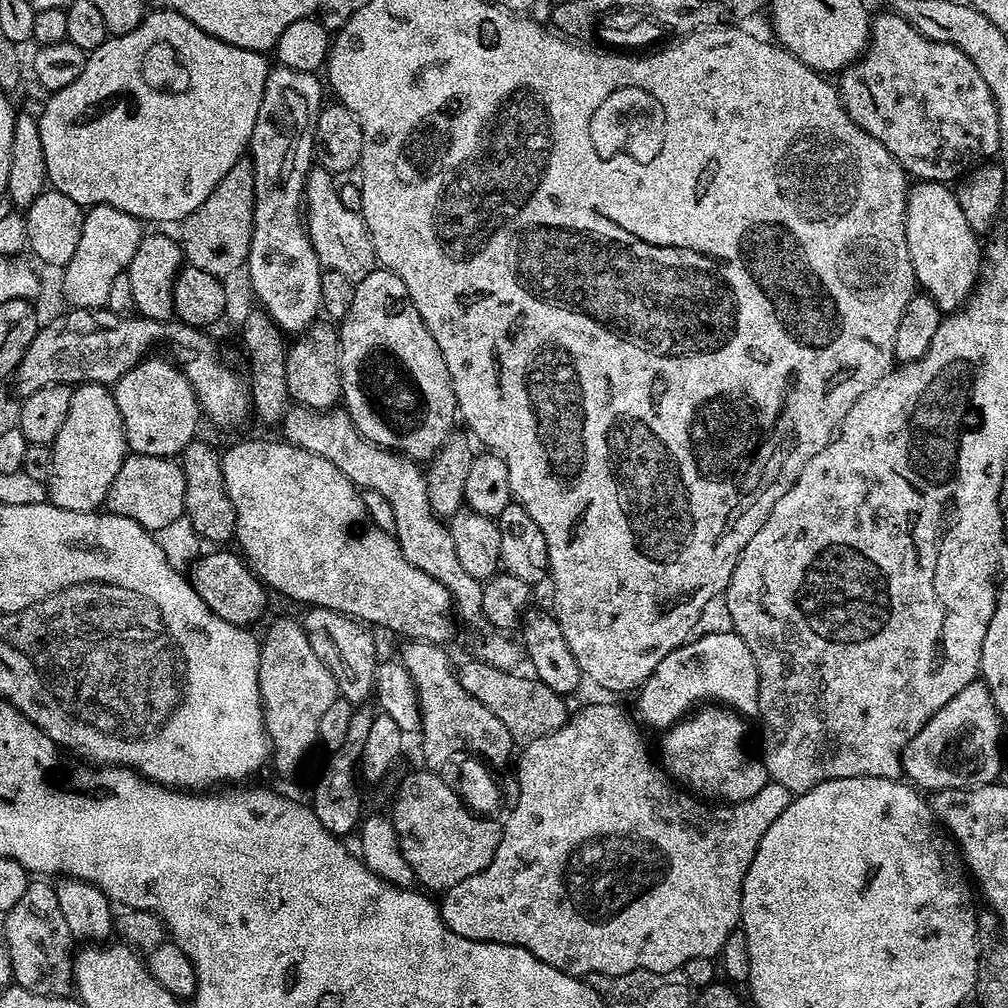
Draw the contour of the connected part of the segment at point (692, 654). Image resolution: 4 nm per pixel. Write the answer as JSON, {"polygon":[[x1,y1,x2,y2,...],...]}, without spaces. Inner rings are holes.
{"polygon":[[735,630,727,631,708,632,705,636,697,635,682,647,666,654,662,662,658,662,650,678,640,685,635,697,635,715,641,725,649,724,652,728,667,730,679,720,683,720,697,706,704,706,709,702,727,706,744,718,759,717,760,679,754,654,750,654,750,646,742,642]]}

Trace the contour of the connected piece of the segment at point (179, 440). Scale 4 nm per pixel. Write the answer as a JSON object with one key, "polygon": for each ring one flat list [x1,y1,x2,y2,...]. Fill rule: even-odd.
{"polygon":[[145,358,114,385,118,410,122,414,129,449,137,456,176,458,184,447,197,439,196,427,202,421,200,404,183,372,171,359]]}

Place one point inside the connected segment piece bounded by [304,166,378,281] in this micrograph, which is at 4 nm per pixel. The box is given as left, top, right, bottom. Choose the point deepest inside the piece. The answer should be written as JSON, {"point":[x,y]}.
{"point":[340,238]}

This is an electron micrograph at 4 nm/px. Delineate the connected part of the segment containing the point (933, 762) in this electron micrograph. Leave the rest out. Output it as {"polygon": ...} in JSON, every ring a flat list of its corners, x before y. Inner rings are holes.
{"polygon":[[973,682,966,686,966,690,954,694,954,698,950,698,950,702,946,702,946,706,942,706,942,710,931,716,926,726,922,726,922,730,910,738,900,756,903,775,917,789,928,788,929,793,941,792,947,788,977,788,983,784,997,783,999,776,996,775,1000,772,1000,724,1002,718,988,697,988,689,983,683]]}

